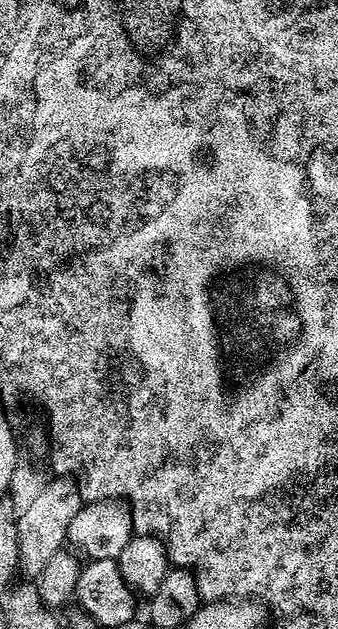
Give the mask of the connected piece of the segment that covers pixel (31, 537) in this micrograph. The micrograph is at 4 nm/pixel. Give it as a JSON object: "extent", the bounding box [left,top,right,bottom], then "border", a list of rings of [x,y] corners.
{"extent":[17,475,83,579],"border":[[[57,475],[43,487],[40,496],[27,511],[17,518],[17,534],[19,535],[19,563],[17,568],[20,576],[25,579],[36,579],[41,576],[43,567],[51,563],[51,558],[66,548],[69,540],[71,519],[79,512],[83,498],[79,485],[72,476]]]}

